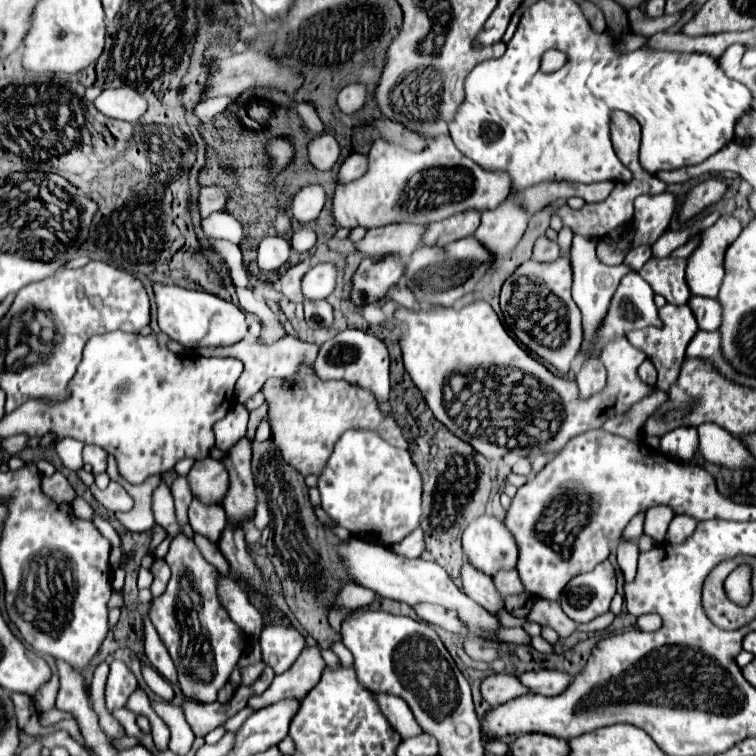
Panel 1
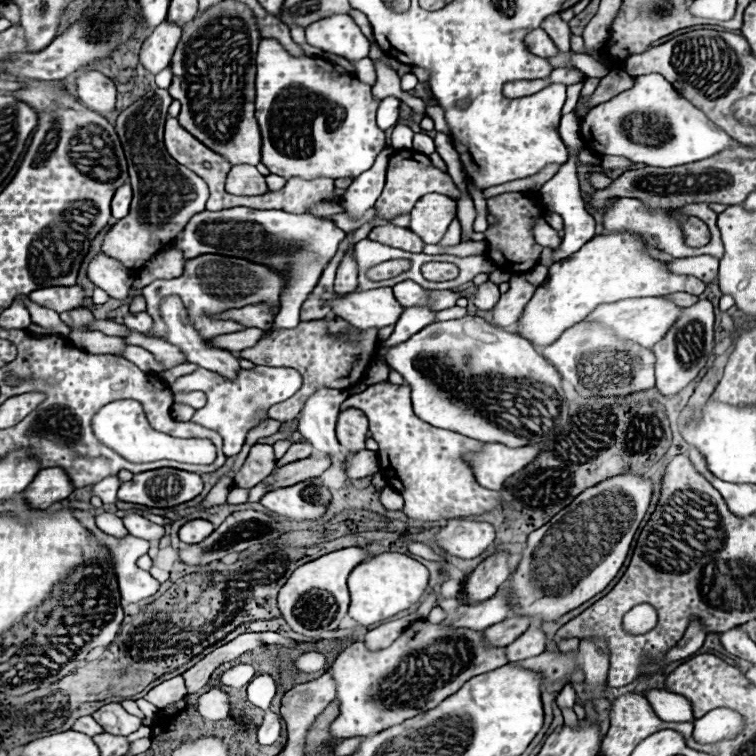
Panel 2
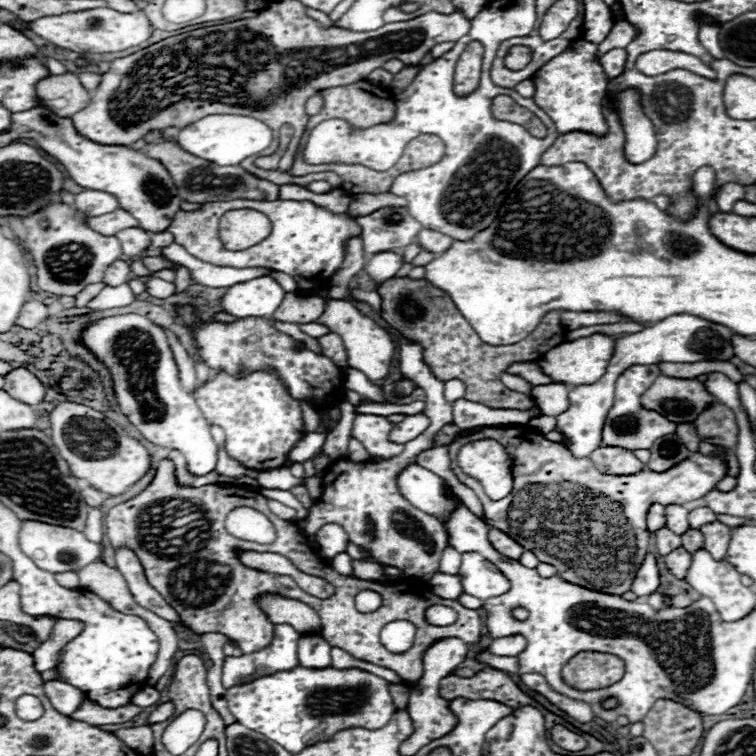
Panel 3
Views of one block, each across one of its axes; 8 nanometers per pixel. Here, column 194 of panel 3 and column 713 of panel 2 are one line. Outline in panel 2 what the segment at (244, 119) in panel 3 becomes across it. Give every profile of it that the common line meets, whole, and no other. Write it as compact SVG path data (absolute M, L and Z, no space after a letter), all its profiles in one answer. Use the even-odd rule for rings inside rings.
M660 74L638 76L630 90L594 106L580 122L580 134L584 144L602 156L624 156L654 168L698 162L734 146L732 136L682 98Z

